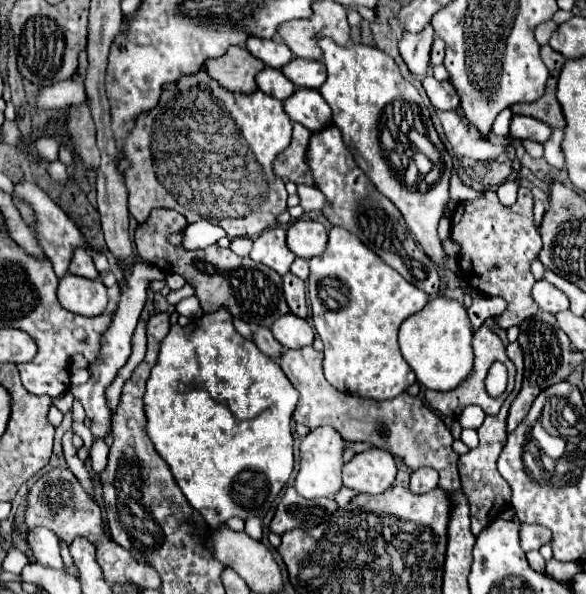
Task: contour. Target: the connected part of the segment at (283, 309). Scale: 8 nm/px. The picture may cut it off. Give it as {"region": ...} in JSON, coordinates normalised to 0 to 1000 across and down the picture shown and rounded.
{"region":[[[265,350],[247,377],[241,377],[230,391],[234,424],[244,441],[275,451],[282,461],[309,461],[319,478],[333,485],[333,498],[346,519],[346,525],[367,525],[374,519],[387,519],[401,535],[425,542],[425,549],[462,549],[476,532],[493,525],[493,515],[483,498],[480,465],[469,461],[459,448],[428,438],[425,431],[404,431],[391,418],[377,418],[370,411],[350,421],[316,421],[288,411],[285,394],[305,391],[316,384],[316,367],[299,354]]]}

